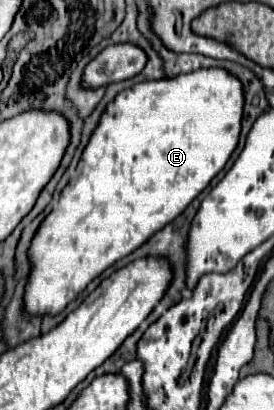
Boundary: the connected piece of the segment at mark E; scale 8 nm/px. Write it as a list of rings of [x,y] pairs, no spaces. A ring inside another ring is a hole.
[[[199,69],[173,79],[143,81],[109,101],[81,153],[75,175],[31,239],[27,251],[31,271],[25,285],[23,311],[33,317],[59,315],[107,267],[133,253],[153,233],[179,217],[229,161],[239,141],[241,117],[243,85],[225,69]]]

